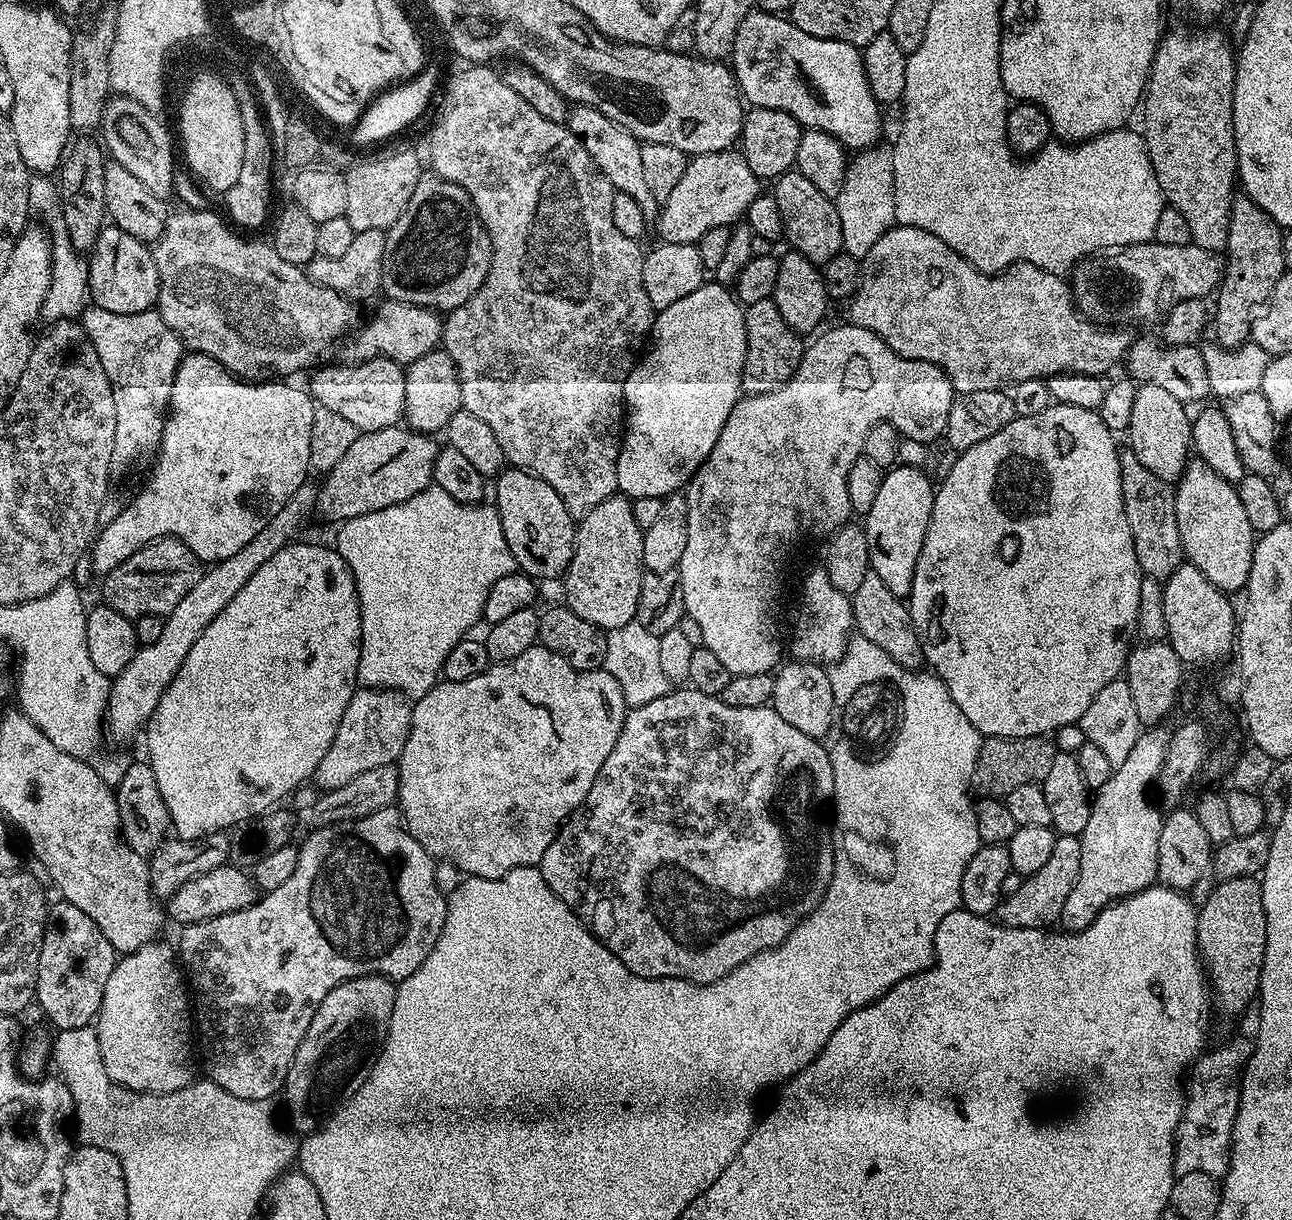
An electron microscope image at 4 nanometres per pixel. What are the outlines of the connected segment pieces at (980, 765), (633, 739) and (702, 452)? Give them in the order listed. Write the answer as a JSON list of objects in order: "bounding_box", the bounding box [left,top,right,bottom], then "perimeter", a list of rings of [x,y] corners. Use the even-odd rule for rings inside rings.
[{"bounding_box":[970,736,1056,798],"perimeter":[[[989,736],[981,743],[978,762],[970,785],[971,791],[980,798],[1007,798],[1010,790],[1027,784],[1040,784],[1046,778],[1056,757],[1056,745],[1042,736],[1007,740],[1001,736]]]},{"bounding_box":[538,686,834,984],"perimeter":[[[691,686],[677,688],[680,688],[677,692],[676,689],[669,690],[662,698],[654,698],[654,702],[646,702],[646,706],[633,708],[625,715],[622,734],[618,734],[618,742],[614,742],[614,750],[610,750],[610,755],[606,757],[606,762],[602,762],[602,770],[598,770],[598,778],[594,778],[594,786],[590,786],[582,807],[565,820],[560,832],[554,838],[554,842],[550,842],[550,846],[546,846],[546,854],[542,854],[538,867],[546,886],[550,886],[550,890],[554,895],[562,898],[562,902],[566,902],[566,906],[570,906],[570,910],[574,910],[576,917],[634,974],[651,980],[678,978],[679,980],[689,980],[695,984],[709,984],[726,974],[730,974],[730,970],[742,966],[742,962],[746,962],[751,956],[756,956],[759,952],[766,952],[769,948],[777,948],[792,933],[793,928],[808,913],[814,911],[820,905],[820,900],[826,894],[826,890],[832,881],[833,858],[830,805],[832,791],[834,790],[834,770],[828,757],[829,749],[827,747],[823,748],[820,745],[823,743],[817,737],[802,734],[802,730],[796,729],[795,726],[790,726],[790,722],[785,722],[772,707],[743,708],[742,706],[726,706],[726,702],[722,702],[719,696],[702,694],[697,688]],[[788,820],[808,820],[808,824],[791,824]]]},{"bounding_box":[616,282,746,500],"perimeter":[[[705,282],[694,294],[686,294],[686,298],[678,298],[674,306],[666,306],[655,313],[647,348],[632,365],[632,372],[624,383],[626,423],[616,463],[616,487],[632,500],[679,493],[700,469],[710,450],[714,450],[714,442],[718,442],[718,434],[722,434],[730,410],[734,410],[742,395],[746,358],[744,308],[725,285]]]}]

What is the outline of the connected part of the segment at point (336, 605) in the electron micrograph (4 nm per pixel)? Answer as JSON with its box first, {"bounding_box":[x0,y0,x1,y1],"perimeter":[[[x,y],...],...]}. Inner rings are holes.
{"bounding_box":[146,542,360,840],"perimeter":[[[293,542],[286,545],[274,558],[262,562],[258,570],[254,570],[254,578],[230,598],[230,606],[202,630],[202,638],[190,646],[190,654],[186,654],[186,662],[174,674],[174,682],[162,694],[152,719],[146,725],[148,732],[147,763],[152,765],[154,778],[158,778],[158,790],[162,790],[162,798],[168,807],[168,818],[175,835],[182,840],[201,840],[215,832],[232,830],[235,824],[243,820],[251,821],[265,812],[277,807],[283,796],[288,796],[303,780],[311,781],[316,774],[318,762],[322,762],[322,754],[330,750],[330,742],[334,742],[334,734],[338,734],[338,726],[342,722],[342,714],[346,714],[346,706],[350,706],[350,698],[358,690],[358,658],[360,657],[360,603],[356,597],[356,583],[335,547],[323,548],[320,544],[300,544]]]}

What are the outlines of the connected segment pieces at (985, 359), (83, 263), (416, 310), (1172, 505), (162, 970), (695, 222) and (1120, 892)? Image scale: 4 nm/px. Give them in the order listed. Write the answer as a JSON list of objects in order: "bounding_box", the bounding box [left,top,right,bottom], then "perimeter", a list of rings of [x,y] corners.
[{"bounding_box":[847,224,1133,393],"perimeter":[[[905,224],[891,227],[882,234],[876,243],[870,246],[860,266],[860,285],[851,300],[847,301],[847,319],[856,324],[859,328],[865,328],[874,333],[886,346],[890,346],[899,356],[905,356],[907,360],[921,360],[936,364],[950,378],[953,393],[973,392],[974,390],[1003,389],[1004,384],[1011,380],[1023,382],[1025,380],[1044,380],[1049,376],[1057,376],[1059,372],[1085,372],[1088,376],[1103,377],[1116,363],[1123,361],[1128,354],[1128,347],[1131,346],[1133,337],[1127,336],[1125,329],[1120,326],[1101,326],[1093,324],[1077,308],[1075,300],[1072,299],[1070,284],[1064,276],[1056,276],[1053,272],[1042,270],[1033,264],[1011,264],[1004,272],[989,274],[979,272],[966,258],[962,258],[942,238],[934,238],[934,234],[926,234],[926,230],[911,228]]]},{"bounding_box":[28,174,89,322],"perimeter":[[[44,174],[33,175],[28,181],[28,206],[33,213],[41,212],[46,219],[52,220],[49,224],[46,224],[47,231],[50,233],[50,243],[52,246],[52,281],[50,282],[50,290],[46,294],[46,302],[44,303],[42,313],[43,319],[45,321],[48,319],[48,322],[55,322],[79,317],[86,307],[86,301],[89,299],[88,260],[73,246],[70,234],[64,226],[64,220],[61,216],[60,189],[57,181]]]},{"bounding_box":[343,299,442,366],"perimeter":[[[385,299],[383,303],[377,306],[376,313],[365,324],[363,321],[347,337],[343,347],[345,346],[344,352],[348,355],[345,357],[349,361],[359,362],[372,360],[375,356],[385,356],[401,366],[407,366],[441,343],[442,320],[432,309],[389,299]]]},{"bounding_box":[1120,450,1185,581],"perimeter":[[[1131,450],[1121,451],[1120,477],[1122,478],[1122,502],[1126,510],[1126,522],[1134,538],[1134,554],[1138,558],[1141,573],[1147,579],[1165,581],[1185,563],[1184,547],[1178,530],[1176,493],[1167,480],[1158,478],[1146,470]]]},{"bounding_box":[94,942,194,1092],"perimeter":[[[153,942],[142,946],[138,950],[127,953],[123,958],[117,959],[114,970],[110,974],[110,982],[106,982],[106,990],[102,998],[102,1006],[100,1007],[100,1015],[95,1021],[94,1027],[96,1030],[96,1037],[100,1043],[100,1053],[104,1059],[106,1066],[106,1074],[110,1074],[110,1078],[125,1086],[131,1086],[136,1090],[148,1090],[153,1086],[151,1084],[160,1084],[158,1086],[160,1092],[173,1092],[179,1088],[185,1088],[191,1084],[194,1079],[192,1073],[192,1040],[194,1044],[194,1012],[190,1007],[190,992],[186,987],[185,977],[182,975],[181,965],[178,963],[177,957],[161,942]]]},{"bounding_box":[654,150,762,244],"perimeter":[[[739,150],[691,157],[682,178],[678,178],[678,186],[659,205],[654,221],[659,239],[665,244],[695,244],[706,230],[735,225],[739,221],[736,219],[759,198],[760,188],[762,181]]]},{"bounding_box":[1058,726,1169,932],"perimeter":[[[1152,726],[1141,731],[1134,750],[1126,762],[1115,765],[1112,776],[1095,793],[1090,810],[1090,822],[1079,836],[1082,846],[1082,870],[1078,870],[1078,882],[1062,906],[1058,924],[1065,932],[1086,930],[1098,918],[1098,914],[1109,904],[1125,900],[1144,888],[1157,883],[1158,834],[1162,823],[1162,812],[1152,805],[1148,787],[1155,785],[1160,767],[1168,753],[1169,729]]]}]

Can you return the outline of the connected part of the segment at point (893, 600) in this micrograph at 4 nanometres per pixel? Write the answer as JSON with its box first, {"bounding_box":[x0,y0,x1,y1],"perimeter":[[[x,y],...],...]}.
{"bounding_box":[850,571,925,670],"perimeter":[[[869,571],[866,578],[858,585],[856,593],[850,597],[852,601],[852,623],[855,631],[866,637],[881,650],[886,650],[898,666],[907,670],[920,670],[925,667],[924,652],[920,648],[920,639],[908,613],[908,605],[903,599],[890,594],[890,589],[882,583],[878,574]]]}

